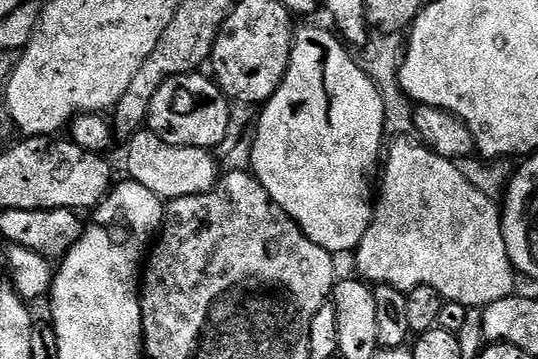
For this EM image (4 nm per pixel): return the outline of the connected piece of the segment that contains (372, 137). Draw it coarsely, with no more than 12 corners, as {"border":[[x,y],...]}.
{"border":[[330,30],[294,33],[251,170],[307,240],[373,219],[383,96]]}

